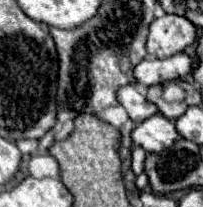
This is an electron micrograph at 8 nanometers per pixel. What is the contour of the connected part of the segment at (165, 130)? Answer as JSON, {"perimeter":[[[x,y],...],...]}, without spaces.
{"perimeter":[[[161,113],[147,117],[145,121],[137,123],[131,131],[131,141],[149,153],[169,149],[177,137],[179,133],[175,129],[173,119],[167,119]]]}

